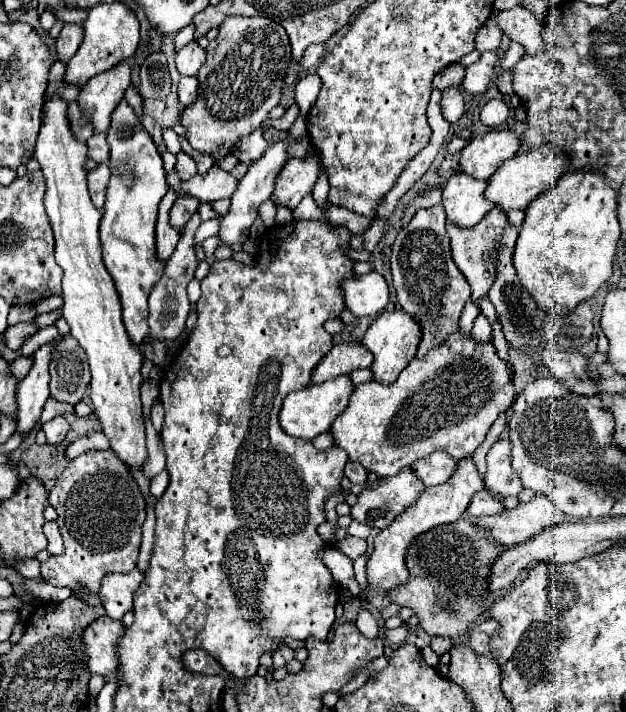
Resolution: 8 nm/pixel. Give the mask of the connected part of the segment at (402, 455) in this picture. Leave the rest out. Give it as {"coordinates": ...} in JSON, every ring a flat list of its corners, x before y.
{"coordinates":[[453,333,441,347,435,347,425,359,417,359,417,357,415,357,415,359,399,373,399,377,397,377,395,383,391,383,391,385,381,385,381,383,377,383,377,381,367,381,367,383,357,385,357,387,353,389,353,393,351,393,351,399,349,399,347,409,335,419,335,423,331,425,331,431,329,431,329,433,333,435,333,445,335,445,335,447,341,447,341,449,349,455,349,461,361,463,367,471,373,471,373,473,377,473,379,477,391,477,391,475,397,475,397,471,401,471,401,467,413,465,417,459,421,459,421,457,425,457,425,455,429,455,429,453,433,453,433,451,437,451,437,449,445,449,449,455,457,457,457,459,469,457,469,455,485,441,485,435,487,435,489,427,493,425,493,421,497,419,497,415,503,413,503,411,507,411,507,409,511,407,513,399,515,399,515,387,513,387,513,381,511,381,511,373,509,373,509,369,507,369,507,363,503,363,503,361,497,357,495,347,493,347,491,343,479,345,479,343,475,343,473,339,465,339,463,335]]}

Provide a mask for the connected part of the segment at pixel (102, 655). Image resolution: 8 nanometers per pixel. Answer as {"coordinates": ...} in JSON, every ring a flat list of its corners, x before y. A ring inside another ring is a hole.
{"coordinates":[[107,615,93,621,85,629,85,645,89,655,89,671,111,679,119,667,119,639,125,635,125,625,121,621,109,619]]}

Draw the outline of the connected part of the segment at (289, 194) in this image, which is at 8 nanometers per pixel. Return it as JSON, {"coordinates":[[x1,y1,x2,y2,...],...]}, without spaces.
{"coordinates":[[313,157,289,159,289,163,285,163,285,171,281,171,277,177,277,187,271,199,287,205,289,209,295,209,305,195,311,195,317,175,319,165]]}

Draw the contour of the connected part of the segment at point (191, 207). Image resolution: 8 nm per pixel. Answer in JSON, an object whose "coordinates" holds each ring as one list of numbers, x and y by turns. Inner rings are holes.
{"coordinates":[[179,195,173,203,173,209,171,209,171,219,173,223,177,223,177,227,183,229,183,225,189,221,189,217,193,213,197,213,199,209,199,199,197,197,191,197,191,195]]}

